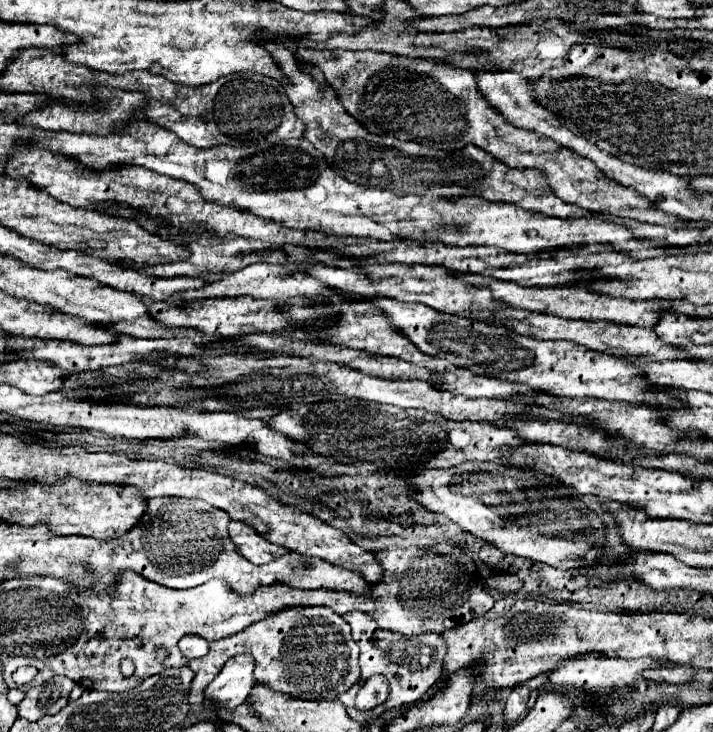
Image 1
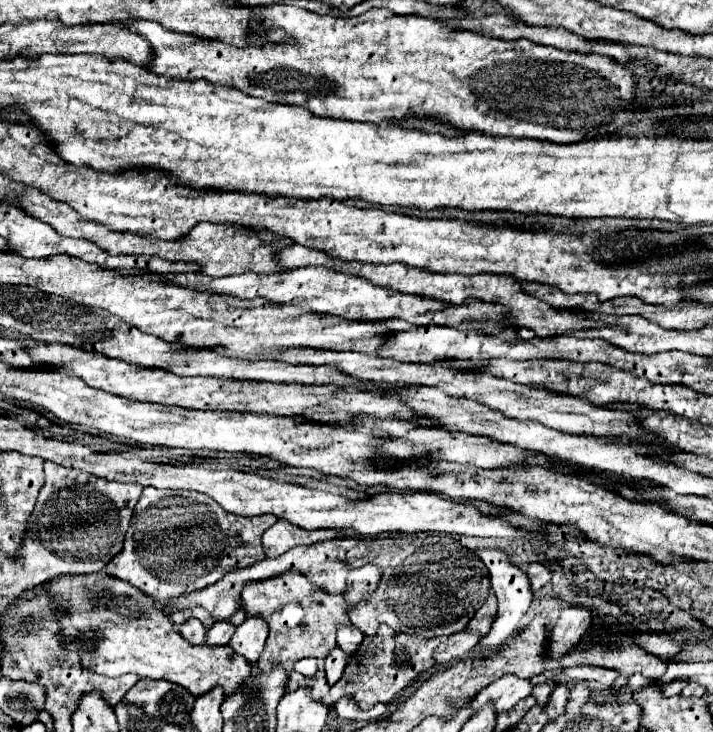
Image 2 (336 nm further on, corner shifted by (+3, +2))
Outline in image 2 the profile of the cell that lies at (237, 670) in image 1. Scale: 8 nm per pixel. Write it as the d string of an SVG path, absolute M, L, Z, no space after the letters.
M251 616L241 626L237 626L229 646L237 654L245 656L249 664L255 664L265 648L267 634L269 634L269 626L265 624L265 620L261 620L259 616Z

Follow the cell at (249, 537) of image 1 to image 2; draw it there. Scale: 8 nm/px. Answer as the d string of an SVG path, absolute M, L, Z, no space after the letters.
M279 520L263 534L263 548L267 558L275 558L293 546L319 544L325 540L333 540L337 536L339 536L337 530L303 530L285 520Z

